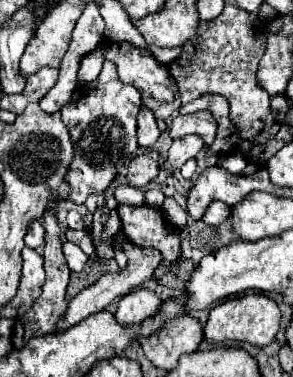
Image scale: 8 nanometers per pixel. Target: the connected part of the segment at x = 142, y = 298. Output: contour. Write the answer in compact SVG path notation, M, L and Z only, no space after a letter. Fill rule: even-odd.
M138 288L132 290L130 294L122 296L118 302L118 310L116 310L116 320L120 324L132 324L132 322L142 322L148 316L156 314L160 308L162 300L146 288Z

